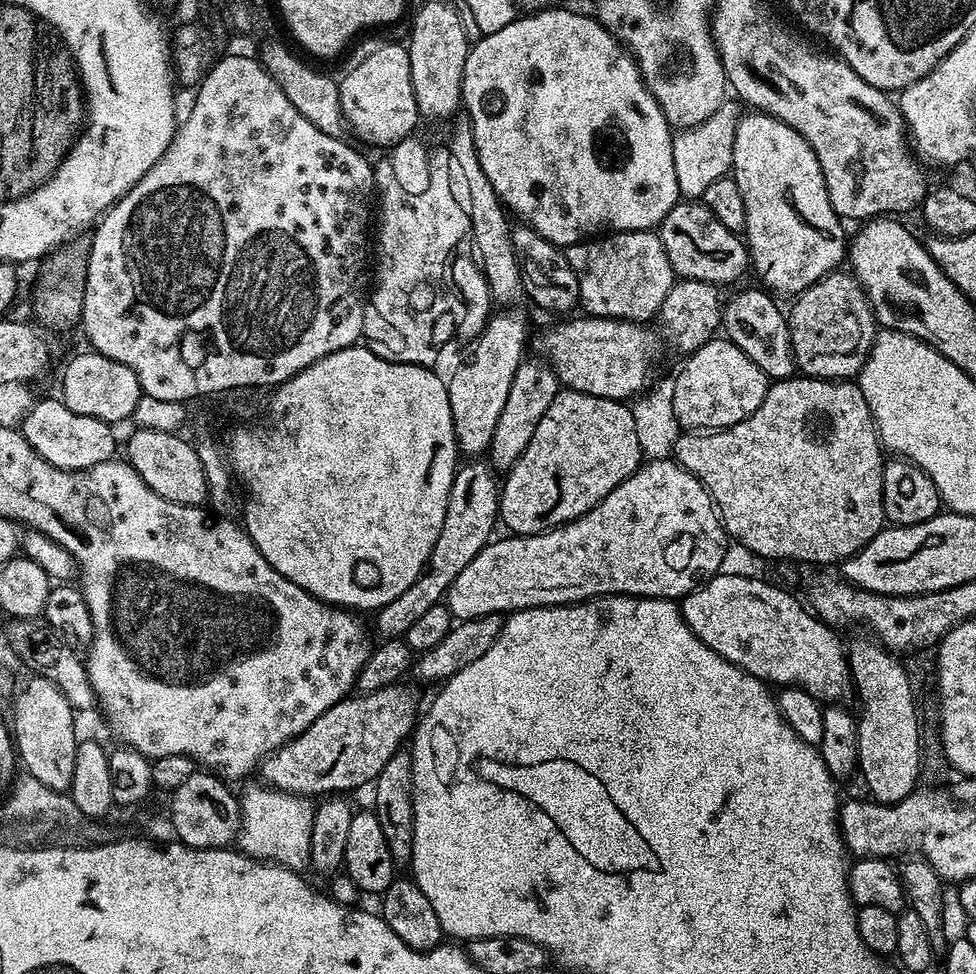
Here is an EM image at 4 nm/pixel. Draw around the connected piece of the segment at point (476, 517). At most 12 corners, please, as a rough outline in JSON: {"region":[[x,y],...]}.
{"region":[[461,463],[428,567],[379,609],[381,641],[404,637],[493,539],[491,463]]}

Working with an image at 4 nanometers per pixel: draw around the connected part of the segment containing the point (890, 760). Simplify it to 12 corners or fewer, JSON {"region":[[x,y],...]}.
{"region":[[847,645],[858,770],[897,804],[920,780],[920,716],[901,657]]}

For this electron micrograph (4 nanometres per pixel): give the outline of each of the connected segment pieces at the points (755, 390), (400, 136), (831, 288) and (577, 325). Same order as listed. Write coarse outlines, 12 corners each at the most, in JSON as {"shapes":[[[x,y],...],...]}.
{"shapes":[[[713,338],[672,384],[684,430],[733,428],[764,404],[768,376]],[[380,44],[339,81],[341,114],[391,146],[421,123],[410,54]],[[851,271],[831,272],[787,317],[797,369],[859,377],[876,340]],[[587,314],[546,329],[537,353],[565,389],[639,397],[661,337]]]}

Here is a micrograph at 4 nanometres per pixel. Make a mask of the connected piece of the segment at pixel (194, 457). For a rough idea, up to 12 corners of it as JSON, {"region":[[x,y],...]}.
{"region":[[139,427],[126,462],[154,494],[203,505],[208,487],[196,444]]}

